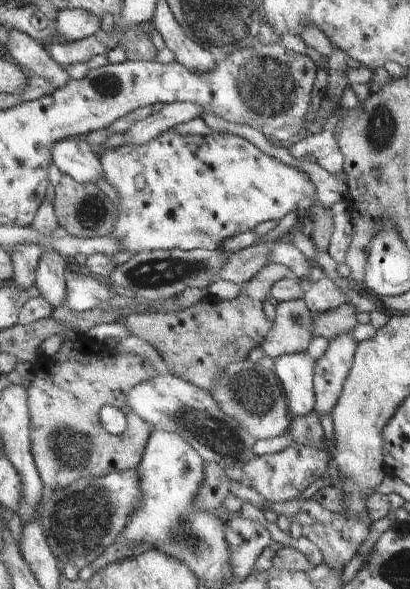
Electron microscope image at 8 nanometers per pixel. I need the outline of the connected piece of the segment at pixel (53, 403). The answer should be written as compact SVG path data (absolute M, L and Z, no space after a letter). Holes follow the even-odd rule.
M72 340L66 341L50 360L38 361L34 365L34 377L27 388L32 407L32 455L46 489L55 492L70 487L78 479L100 477L112 471L126 471L137 467L143 458L147 439L154 429L128 409L127 393L138 383L156 377L154 367L140 355L82 353ZM106 406L114 407L124 415L126 427L121 434L109 434L100 424L100 408Z

